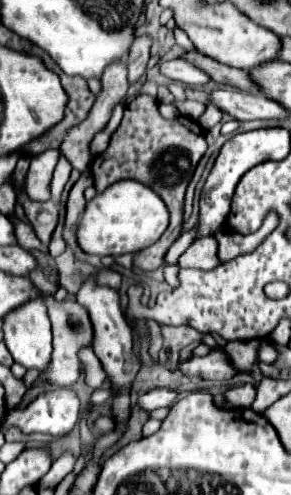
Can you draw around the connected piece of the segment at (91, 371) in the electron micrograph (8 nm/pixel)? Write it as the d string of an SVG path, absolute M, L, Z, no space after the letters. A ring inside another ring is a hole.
M85 349L81 351L81 361L85 363L85 383L93 389L99 389L105 381L107 381L107 373L105 369L101 367L97 355L93 353L93 349Z

